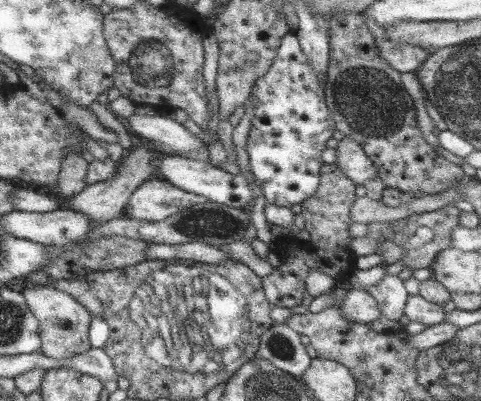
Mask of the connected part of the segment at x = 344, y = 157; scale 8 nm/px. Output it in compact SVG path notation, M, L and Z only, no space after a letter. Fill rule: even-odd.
M345 136L338 141L336 149L336 164L342 168L345 175L357 185L378 177L374 163L367 157L360 143Z

